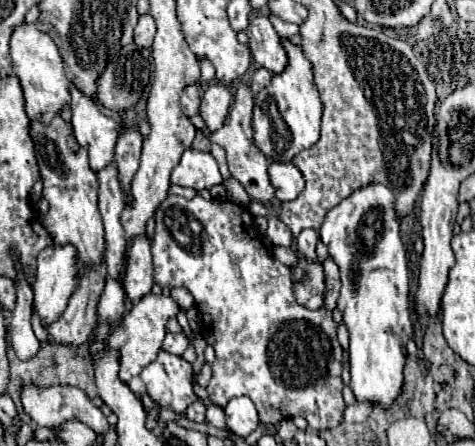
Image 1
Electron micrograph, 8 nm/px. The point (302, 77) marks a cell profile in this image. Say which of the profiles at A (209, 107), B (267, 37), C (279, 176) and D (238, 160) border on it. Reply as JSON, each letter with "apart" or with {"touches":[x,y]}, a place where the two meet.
{"A":"apart","B":{"touches":[287,59]},"C":{"touches":[280,162]},"D":{"touches":[252,133]}}

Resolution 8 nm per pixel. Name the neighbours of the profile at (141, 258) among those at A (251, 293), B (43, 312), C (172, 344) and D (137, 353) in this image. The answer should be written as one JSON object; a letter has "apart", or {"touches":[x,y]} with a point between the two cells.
{"A":{"touches":[152,261]},"B":"apart","C":"apart","D":{"touches":[140,298]}}

